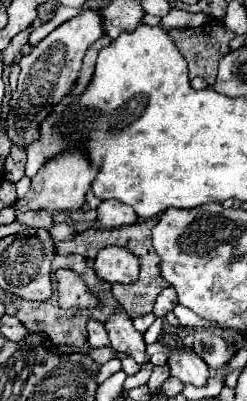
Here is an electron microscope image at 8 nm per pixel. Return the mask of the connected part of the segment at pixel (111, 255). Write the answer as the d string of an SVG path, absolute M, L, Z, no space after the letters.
M107 246L93 260L99 280L109 284L131 284L139 276L139 260L127 248Z

